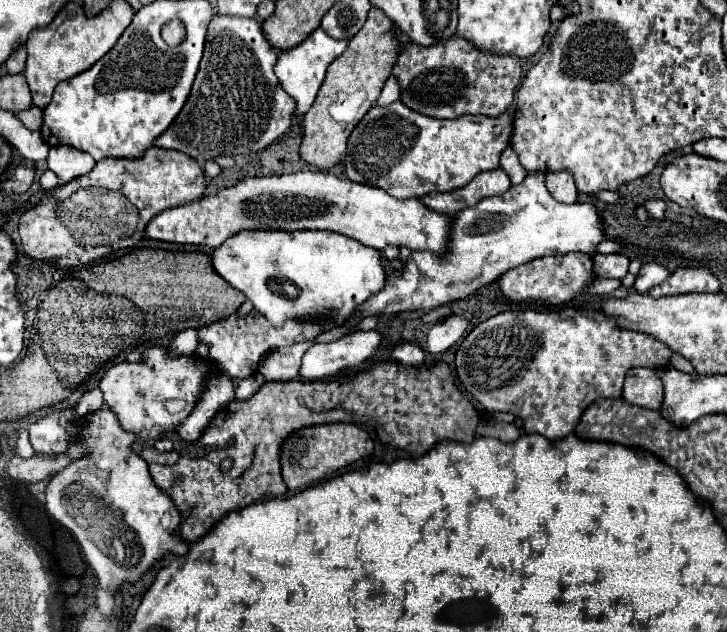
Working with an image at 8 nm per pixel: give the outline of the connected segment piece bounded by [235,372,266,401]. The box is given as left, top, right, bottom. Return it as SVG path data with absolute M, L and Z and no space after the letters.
M259 372L240 380L235 390L235 398L241 401L250 398L265 382L266 380Z

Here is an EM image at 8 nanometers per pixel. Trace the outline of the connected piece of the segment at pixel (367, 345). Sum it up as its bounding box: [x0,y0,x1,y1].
[299,330,381,380]

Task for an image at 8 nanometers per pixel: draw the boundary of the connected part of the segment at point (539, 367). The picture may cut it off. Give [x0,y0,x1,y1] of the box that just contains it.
[455,306,671,440]

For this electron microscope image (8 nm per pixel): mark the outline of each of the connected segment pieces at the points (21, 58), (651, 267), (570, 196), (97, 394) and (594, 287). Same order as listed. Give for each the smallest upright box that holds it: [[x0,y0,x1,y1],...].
[[5,46,27,74],[633,262,669,294],[547,170,577,204],[77,388,103,418],[585,278,621,296]]

